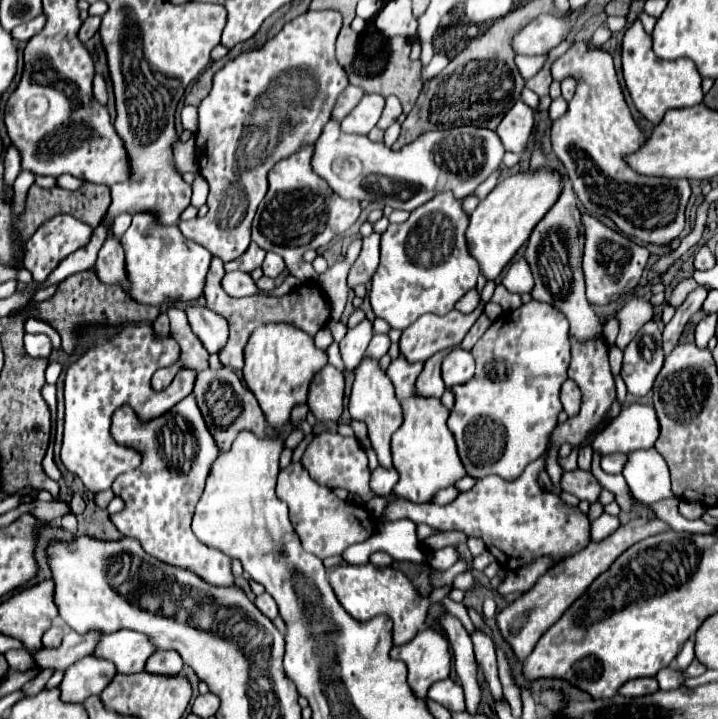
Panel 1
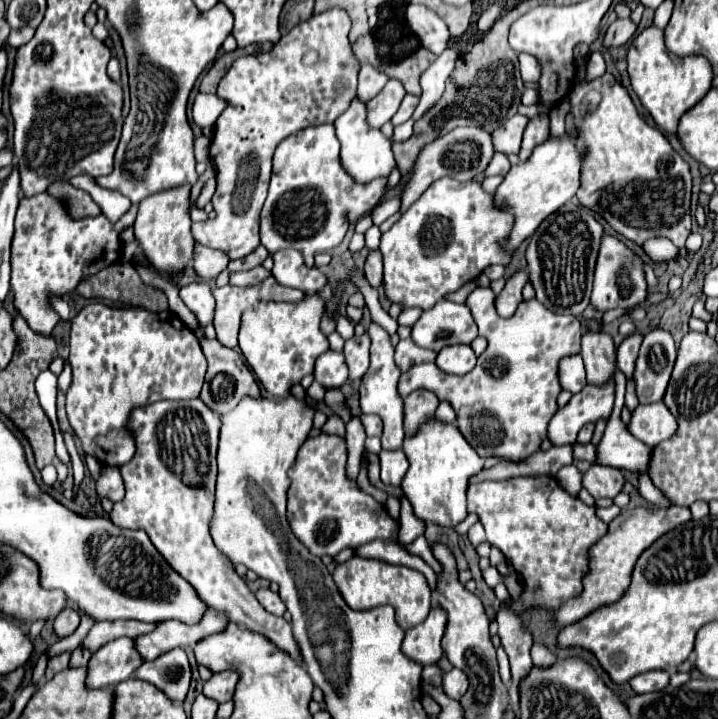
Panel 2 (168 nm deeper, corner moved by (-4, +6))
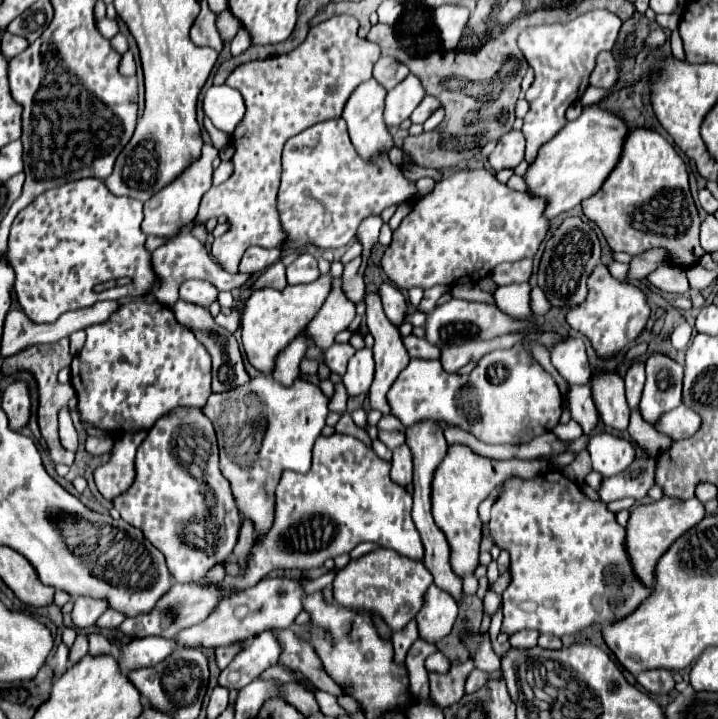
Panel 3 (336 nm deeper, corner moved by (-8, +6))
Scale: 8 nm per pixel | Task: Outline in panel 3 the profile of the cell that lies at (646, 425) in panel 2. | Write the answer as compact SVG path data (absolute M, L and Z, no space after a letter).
M680 405L678 409L664 413L656 429L674 439L686 439L686 437L692 437L700 429L700 425L702 425L702 417L690 407Z

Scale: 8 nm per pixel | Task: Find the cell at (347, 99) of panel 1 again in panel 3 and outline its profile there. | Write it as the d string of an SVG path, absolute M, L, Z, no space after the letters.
M380 57L378 63L374 65L374 79L384 89L396 87L408 73L410 73L410 69L394 57Z

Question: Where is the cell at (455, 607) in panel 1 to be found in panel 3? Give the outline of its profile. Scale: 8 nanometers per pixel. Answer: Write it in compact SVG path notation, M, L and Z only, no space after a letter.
M548 471L546 475L538 475L538 477L528 479L528 481L522 481L522 479L508 481L506 487L504 487L504 493L498 497L498 501L492 507L492 517L490 517L490 523L488 523L488 531L492 535L492 541L500 549L510 553L510 575L512 577L510 577L510 585L502 593L502 613L504 613L502 631L508 633L508 635L512 635L516 631L522 631L522 629L536 629L540 633L550 633L550 635L556 635L556 637L576 635L576 633L584 631L586 627L590 627L594 623L606 623L606 625L610 625L614 621L620 621L622 617L628 617L652 593L652 587L646 587L636 577L636 573L632 569L630 555L626 551L626 527L618 525L616 515L612 511L608 511L604 501L592 501L592 499L588 499L582 493L582 489L572 479L568 479L562 471Z

